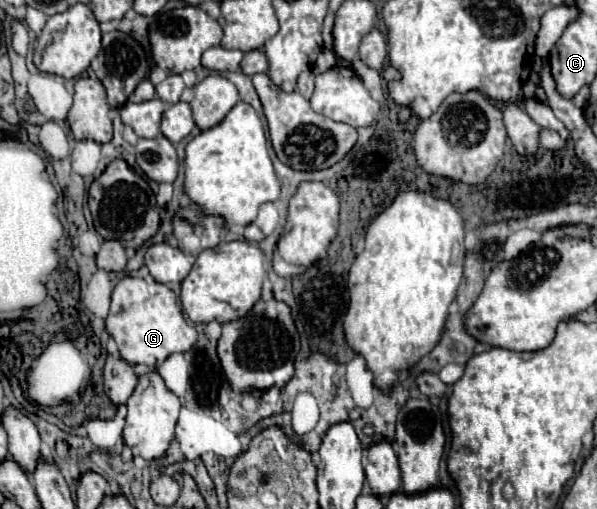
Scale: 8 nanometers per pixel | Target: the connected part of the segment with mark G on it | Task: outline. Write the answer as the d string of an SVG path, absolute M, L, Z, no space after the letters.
M125 276L113 290L111 310L105 324L107 332L117 342L123 360L131 366L147 364L151 370L155 370L169 354L187 352L197 342L197 332L187 324L173 290L151 278Z

